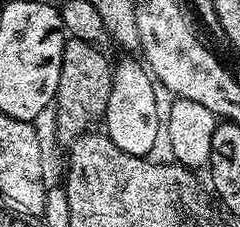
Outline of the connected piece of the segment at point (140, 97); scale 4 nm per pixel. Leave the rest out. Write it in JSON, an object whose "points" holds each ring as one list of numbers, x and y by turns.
{"points":[[139,59,115,61,112,69,112,89,106,106,103,123,108,123,106,134,126,154,151,157,156,139,162,136,162,116,156,113,157,85,147,67]]}

